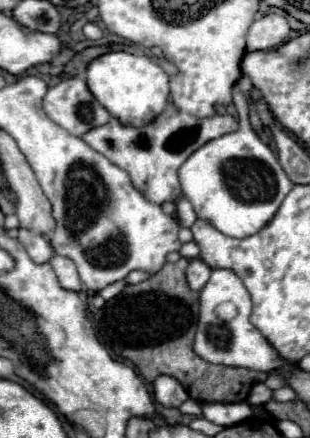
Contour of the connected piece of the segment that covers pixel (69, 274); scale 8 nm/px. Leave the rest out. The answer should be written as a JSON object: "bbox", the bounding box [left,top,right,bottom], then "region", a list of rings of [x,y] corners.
{"bbox":[48,255,82,291],"region":[[[54,255],[50,261],[48,261],[56,275],[58,275],[58,281],[64,289],[70,289],[70,291],[82,291],[82,281],[78,277],[78,271],[74,267],[74,263],[68,259],[68,257],[60,257],[60,255]]]}

